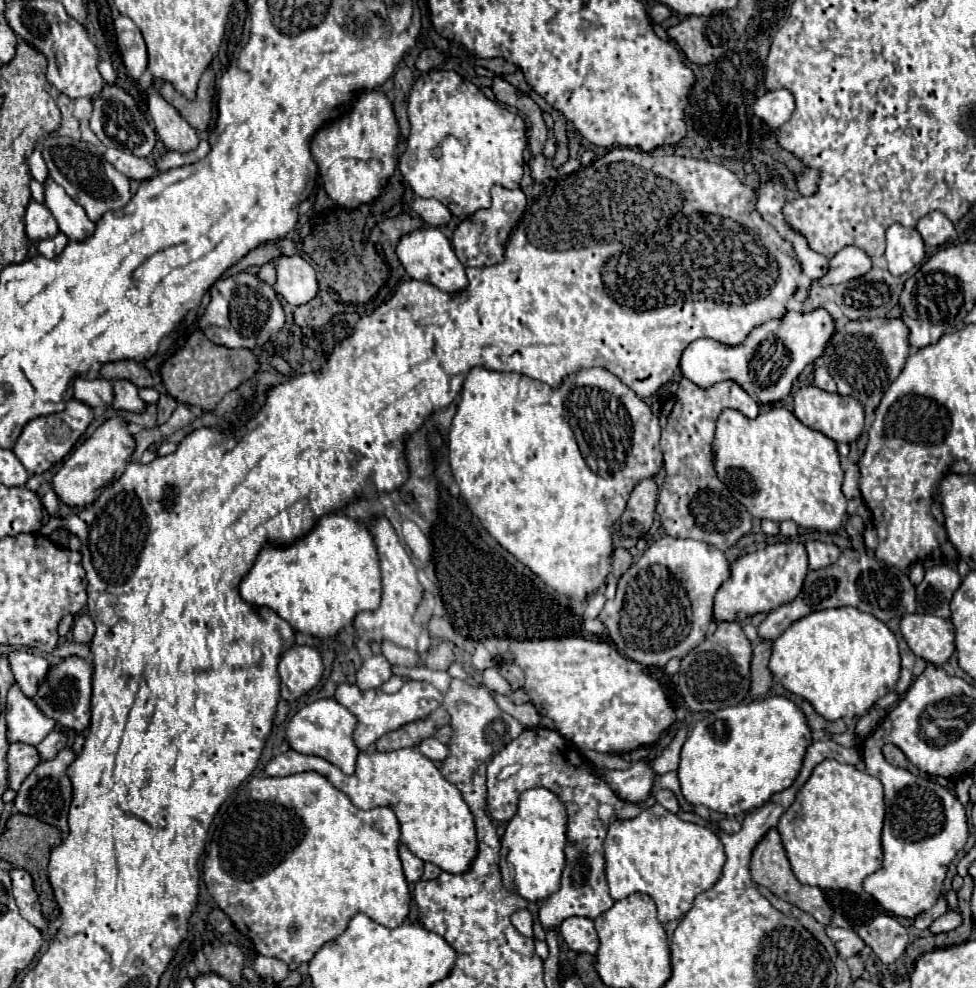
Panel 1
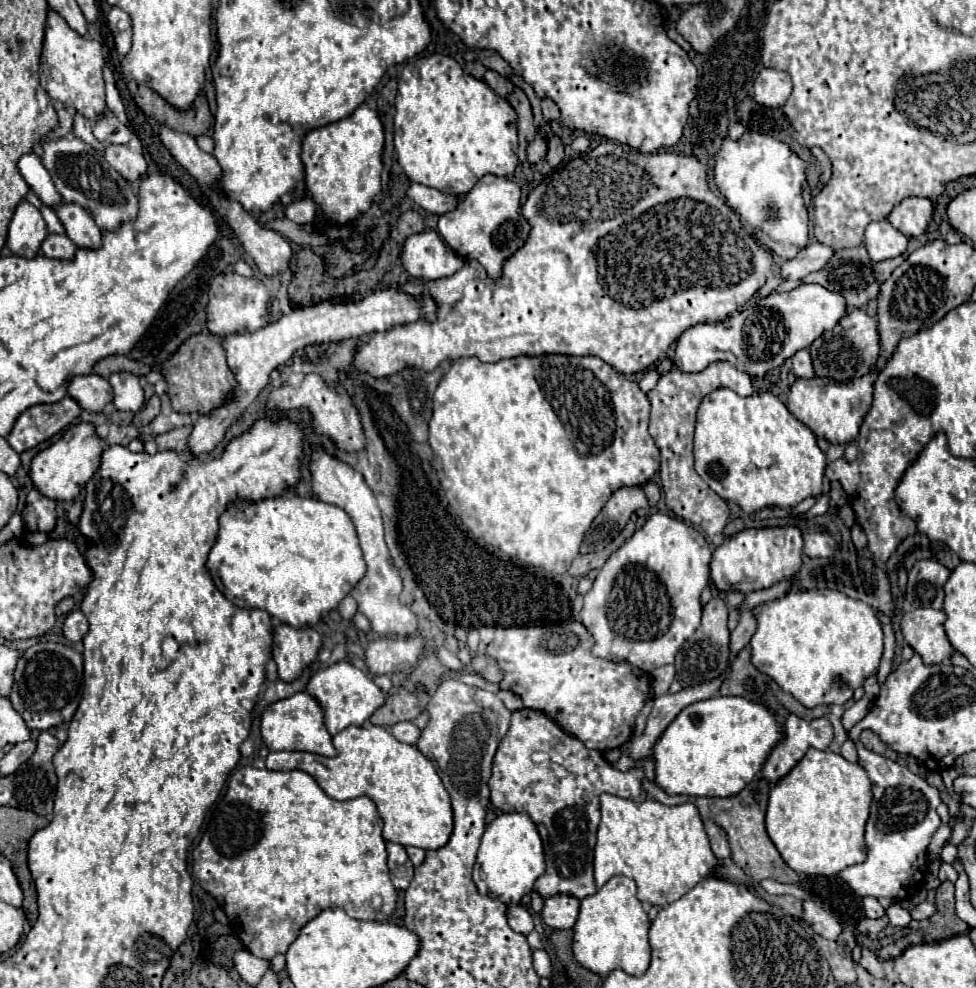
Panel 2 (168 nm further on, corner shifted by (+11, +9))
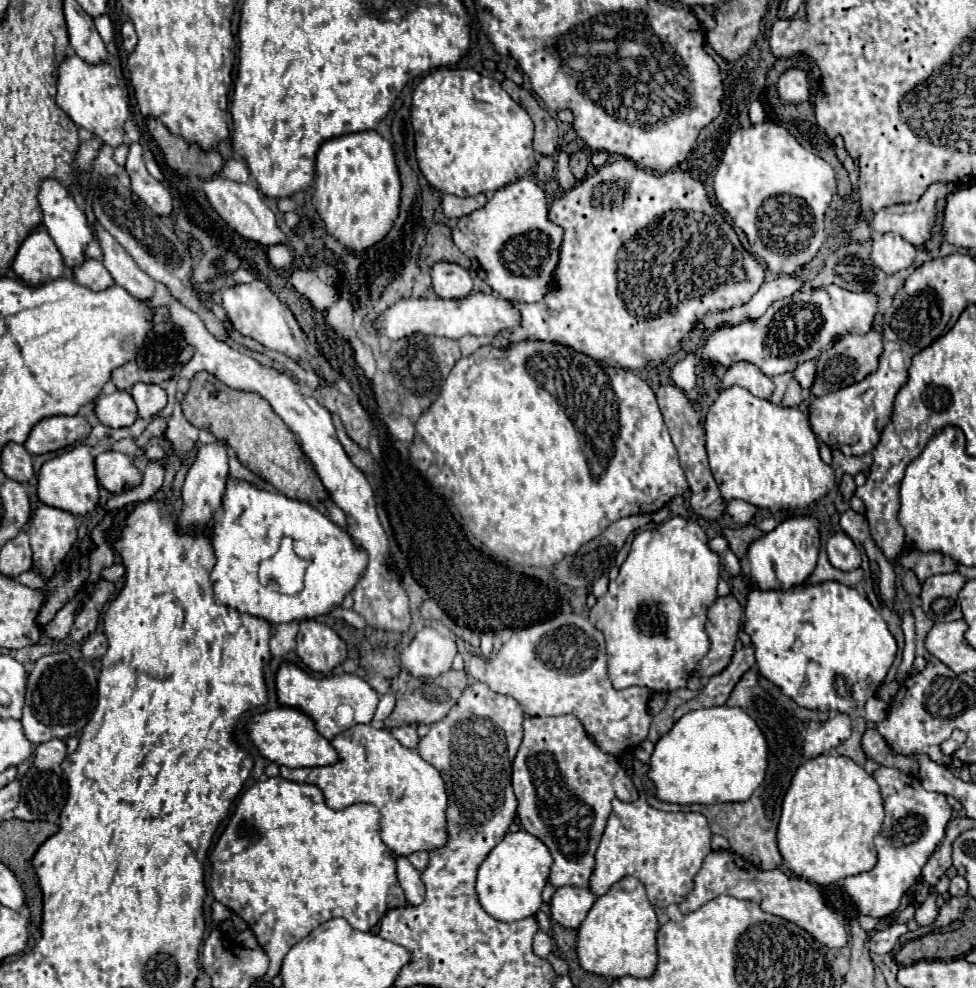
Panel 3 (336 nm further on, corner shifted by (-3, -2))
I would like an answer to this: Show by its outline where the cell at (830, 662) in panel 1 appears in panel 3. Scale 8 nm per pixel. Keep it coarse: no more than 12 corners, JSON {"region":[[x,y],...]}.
{"region":[[834,580],[750,586],[760,674],[798,706],[854,714],[898,650]]}

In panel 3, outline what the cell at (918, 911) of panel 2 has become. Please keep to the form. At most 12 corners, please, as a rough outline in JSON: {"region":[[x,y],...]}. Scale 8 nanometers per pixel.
{"region":[[930,891],[918,906],[914,920],[920,926],[932,924],[938,916],[937,894]]}

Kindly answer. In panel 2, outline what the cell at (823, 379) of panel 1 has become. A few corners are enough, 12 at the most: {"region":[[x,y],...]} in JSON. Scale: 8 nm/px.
{"region":[[808,349],[792,357],[792,373],[816,377]]}

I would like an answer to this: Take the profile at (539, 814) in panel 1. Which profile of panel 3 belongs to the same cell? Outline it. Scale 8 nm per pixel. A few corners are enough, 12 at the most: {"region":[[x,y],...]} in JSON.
{"region":[[526,830],[508,832],[476,874],[498,922],[534,916],[552,856]]}

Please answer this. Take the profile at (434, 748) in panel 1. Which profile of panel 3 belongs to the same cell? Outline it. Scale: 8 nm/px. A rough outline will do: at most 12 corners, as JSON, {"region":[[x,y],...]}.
{"region":[[414,726],[390,728],[406,748],[416,748],[420,738]]}

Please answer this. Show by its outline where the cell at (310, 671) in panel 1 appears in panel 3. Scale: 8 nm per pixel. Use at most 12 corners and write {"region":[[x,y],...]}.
{"region":[[302,620],[296,652],[314,672],[330,674],[346,642],[330,626]]}

